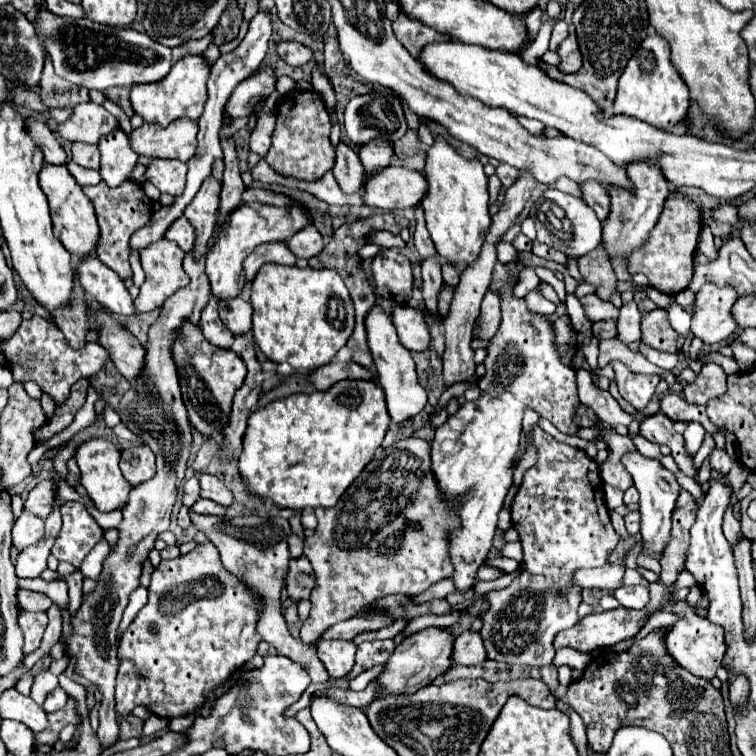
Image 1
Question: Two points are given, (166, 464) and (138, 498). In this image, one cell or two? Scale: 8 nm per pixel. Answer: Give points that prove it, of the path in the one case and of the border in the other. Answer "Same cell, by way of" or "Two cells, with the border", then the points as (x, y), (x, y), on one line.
Same cell, by way of (146, 492), (137, 496)

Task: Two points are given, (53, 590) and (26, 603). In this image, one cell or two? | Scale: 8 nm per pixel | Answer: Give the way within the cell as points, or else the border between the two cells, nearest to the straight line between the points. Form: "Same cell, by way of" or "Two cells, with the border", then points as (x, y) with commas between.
Two cells, with the border (20, 589), (29, 589), (35, 592), (40, 592), (41, 594), (45, 594), (45, 596), (48, 596), (51, 599), (52, 603)

